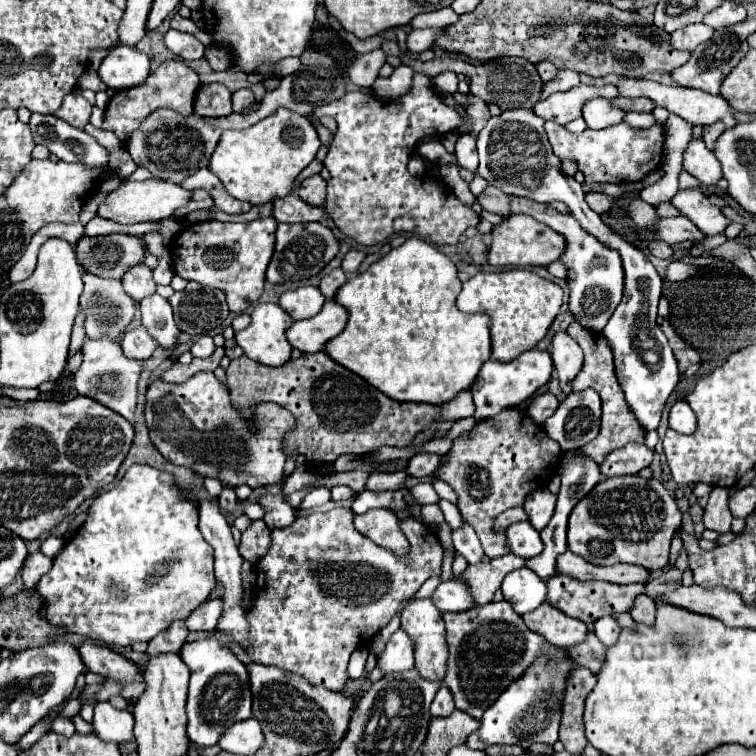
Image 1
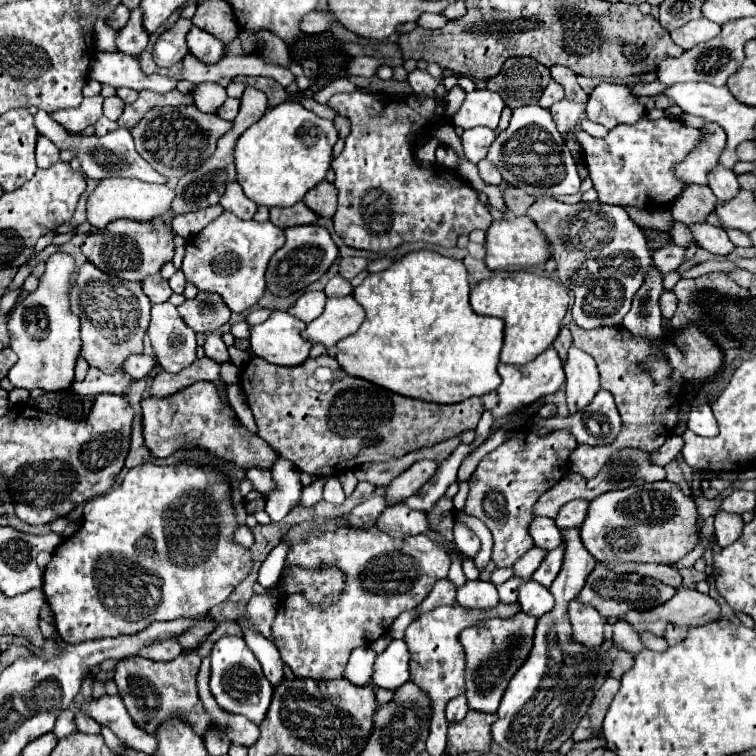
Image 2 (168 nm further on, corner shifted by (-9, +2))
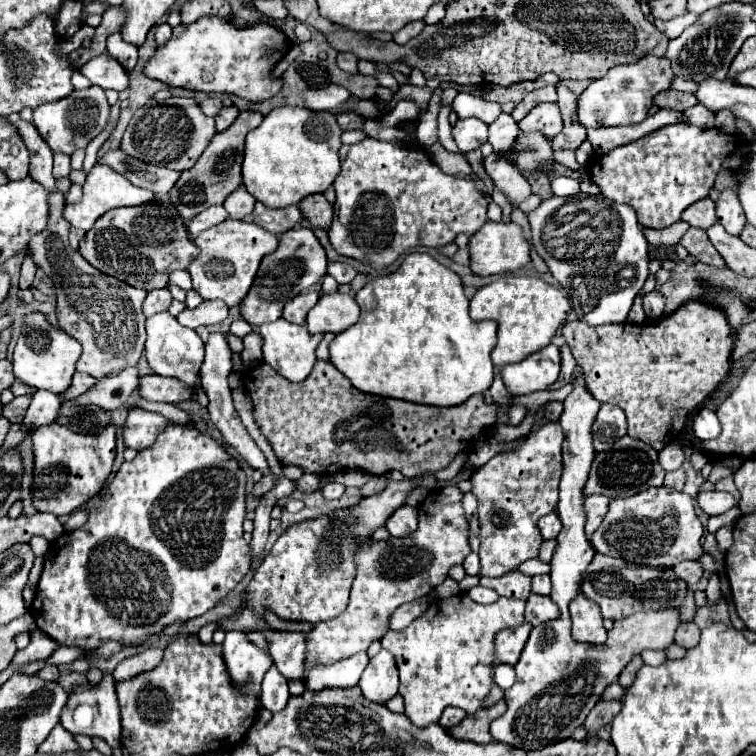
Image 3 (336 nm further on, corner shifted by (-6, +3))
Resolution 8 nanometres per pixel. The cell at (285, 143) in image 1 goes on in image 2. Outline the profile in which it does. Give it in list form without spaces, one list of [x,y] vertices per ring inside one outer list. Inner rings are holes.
[[[284,102],[250,126],[236,142],[234,164],[236,180],[244,194],[258,206],[292,206],[324,180],[332,160],[332,146],[338,132],[330,120],[318,118],[298,102]]]

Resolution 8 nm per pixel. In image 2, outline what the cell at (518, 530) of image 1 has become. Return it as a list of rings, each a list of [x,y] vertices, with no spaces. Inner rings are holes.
[[[534,518],[528,532],[534,540],[534,546],[542,550],[554,550],[562,544],[562,532],[558,530],[552,518]]]

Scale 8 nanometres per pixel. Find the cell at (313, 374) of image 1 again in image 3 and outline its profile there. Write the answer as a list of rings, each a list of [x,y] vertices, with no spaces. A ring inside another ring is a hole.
[[[317,361],[311,375],[301,383],[285,381],[285,377],[275,373],[273,367],[261,363],[243,375],[243,387],[249,391],[253,401],[255,423],[271,443],[281,465],[297,465],[315,475],[333,475],[347,467],[365,469],[371,475],[385,475],[393,469],[401,471],[405,477],[435,473],[449,467],[449,463],[459,453],[469,451],[471,443],[479,439],[487,429],[493,429],[497,421],[497,405],[487,405],[483,395],[473,395],[457,407],[429,407],[367,395],[357,391],[351,381],[329,361]]]

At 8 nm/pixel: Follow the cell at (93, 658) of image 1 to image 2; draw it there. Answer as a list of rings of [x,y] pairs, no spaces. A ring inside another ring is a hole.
[[[196,652],[180,654],[170,662],[154,662],[142,656],[132,656],[132,658],[120,658],[116,662],[114,682],[118,686],[120,698],[128,708],[128,714],[146,732],[154,734],[158,722],[164,722],[162,718],[168,718],[168,714],[184,714],[184,718],[188,718],[188,722],[196,726],[196,734],[204,736],[204,730],[212,722],[198,698],[198,690],[196,690],[198,668],[200,668],[200,658]]]

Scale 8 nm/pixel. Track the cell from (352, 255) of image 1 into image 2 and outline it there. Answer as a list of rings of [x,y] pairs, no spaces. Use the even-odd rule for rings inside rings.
[[[350,256],[350,258],[342,258],[340,260],[340,274],[348,280],[352,280],[356,274],[360,274],[362,270],[366,270],[368,260],[366,258],[358,258],[358,256]]]

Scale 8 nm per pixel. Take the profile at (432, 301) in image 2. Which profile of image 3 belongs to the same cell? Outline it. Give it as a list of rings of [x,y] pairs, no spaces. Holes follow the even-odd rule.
[[[425,253],[407,255],[397,273],[375,277],[357,291],[355,301],[361,307],[359,321],[329,343],[331,363],[353,383],[355,389],[421,405],[455,407],[491,387],[491,351],[497,345],[497,323],[475,323],[469,317],[469,299],[463,293],[459,275],[437,263],[433,257]]]

